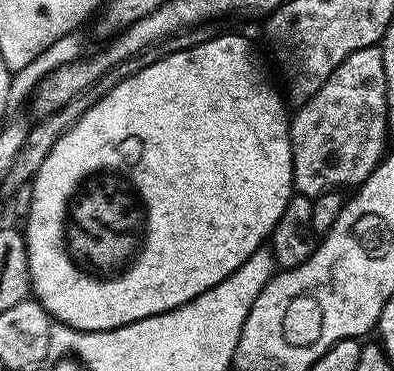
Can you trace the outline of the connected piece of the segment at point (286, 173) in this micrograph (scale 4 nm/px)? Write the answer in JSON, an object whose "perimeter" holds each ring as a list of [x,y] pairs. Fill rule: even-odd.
{"perimeter":[[[222,34],[219,38],[218,35],[211,36],[199,46],[164,56],[156,60],[156,64],[148,64],[111,88],[73,126],[63,129],[60,140],[56,140],[52,152],[48,152],[44,164],[40,164],[40,172],[36,172],[29,187],[30,211],[24,225],[30,288],[33,297],[50,313],[55,323],[77,330],[115,330],[136,320],[175,310],[232,276],[244,260],[267,245],[280,216],[284,216],[284,208],[288,208],[288,200],[296,193],[290,143],[291,115],[280,90],[279,94],[277,88],[262,78],[258,71],[249,40],[238,34]]]}

